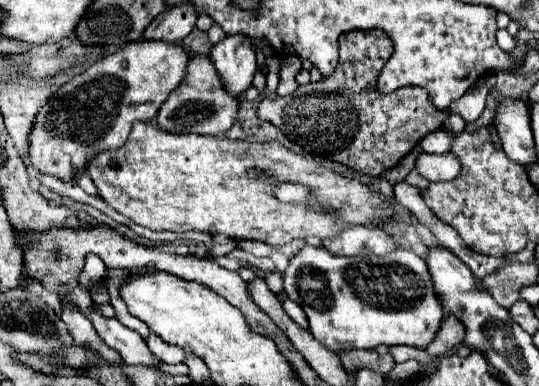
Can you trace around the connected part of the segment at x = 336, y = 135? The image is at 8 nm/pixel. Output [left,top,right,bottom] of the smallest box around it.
[258,29,450,177]

